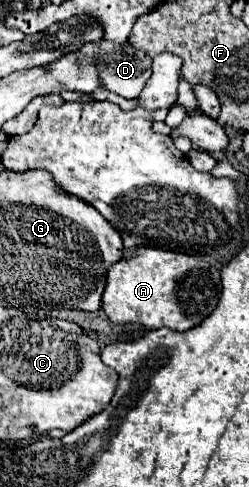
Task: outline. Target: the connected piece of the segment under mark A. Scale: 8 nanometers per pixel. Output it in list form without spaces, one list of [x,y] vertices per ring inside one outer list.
[[[146,248],[142,254],[122,258],[108,270],[102,310],[116,324],[142,324],[146,330],[170,328],[186,332],[198,326],[218,304],[220,272],[206,260],[190,254]]]

